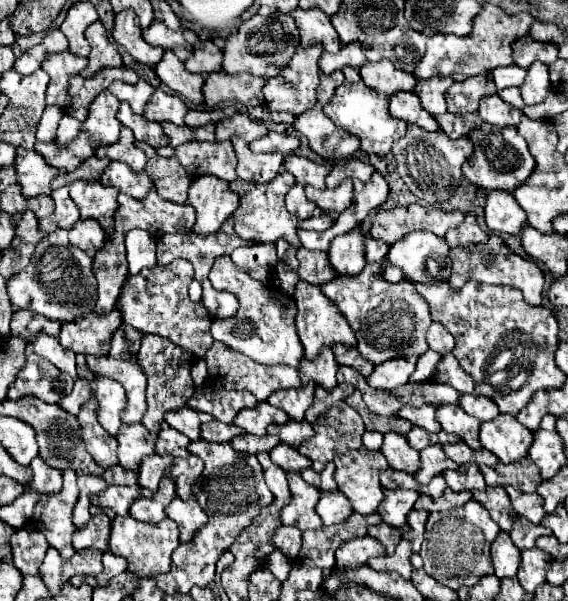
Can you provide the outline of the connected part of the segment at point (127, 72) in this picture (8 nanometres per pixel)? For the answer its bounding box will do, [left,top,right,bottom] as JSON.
[66,68,138,122]

